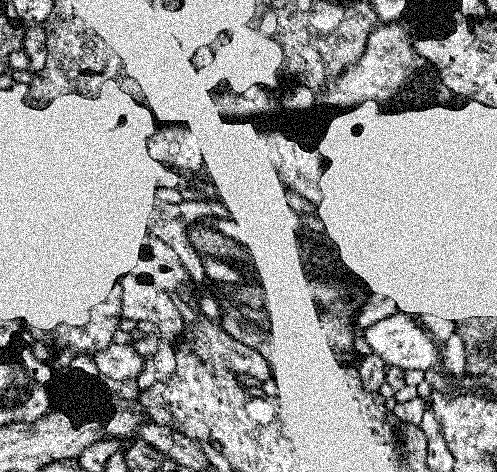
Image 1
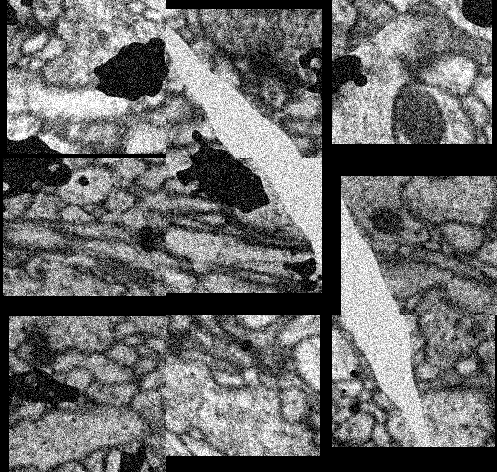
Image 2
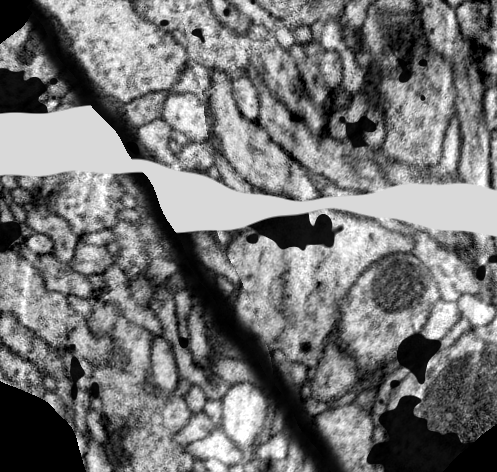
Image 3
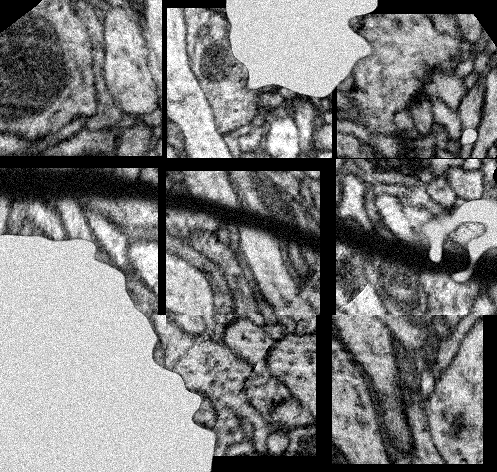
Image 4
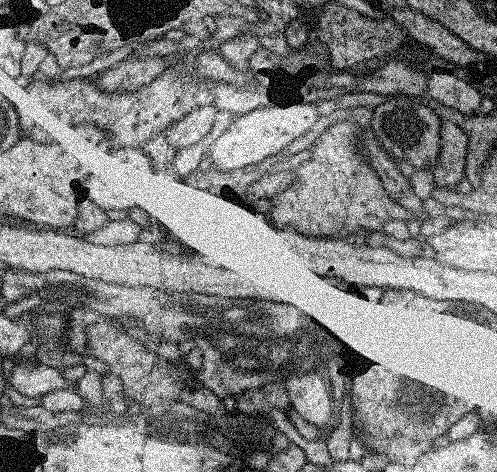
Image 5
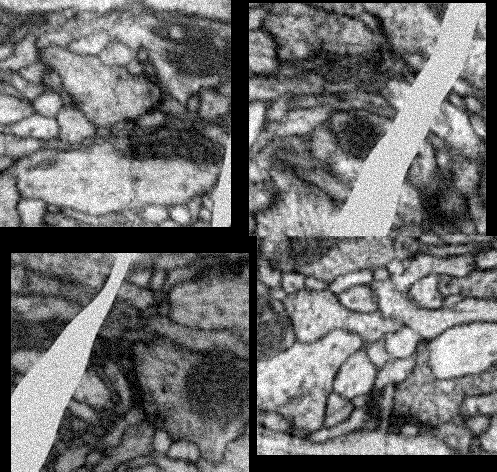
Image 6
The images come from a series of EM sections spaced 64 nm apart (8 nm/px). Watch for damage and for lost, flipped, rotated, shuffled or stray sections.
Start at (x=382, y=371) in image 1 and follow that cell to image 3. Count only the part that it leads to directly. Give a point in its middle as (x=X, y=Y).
(x=199, y=427)

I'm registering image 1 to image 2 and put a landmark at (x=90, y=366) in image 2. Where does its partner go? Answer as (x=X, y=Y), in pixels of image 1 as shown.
(x=92, y=356)

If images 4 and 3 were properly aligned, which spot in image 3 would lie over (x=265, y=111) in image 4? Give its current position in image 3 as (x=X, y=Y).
(x=264, y=436)

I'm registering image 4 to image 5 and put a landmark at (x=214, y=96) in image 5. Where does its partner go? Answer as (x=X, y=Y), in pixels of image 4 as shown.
(x=170, y=327)

